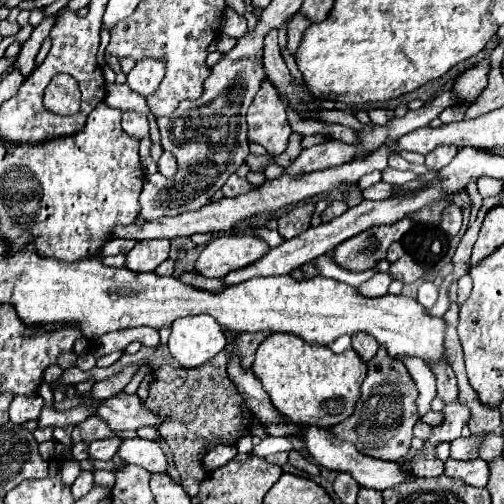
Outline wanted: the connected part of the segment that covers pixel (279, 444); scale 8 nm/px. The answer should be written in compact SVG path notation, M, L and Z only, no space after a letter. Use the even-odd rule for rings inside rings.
M266 438L262 440L252 452L260 454L260 456L268 456L268 454L274 454L274 452L280 452L280 450L292 450L292 446L288 444L286 438Z

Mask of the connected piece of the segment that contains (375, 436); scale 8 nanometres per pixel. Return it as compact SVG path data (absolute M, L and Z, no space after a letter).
M380 348L378 354L368 362L368 374L362 382L360 398L352 416L328 430L336 438L352 442L366 456L398 462L410 450L410 442L414 438L414 424L420 420L416 398L418 390L406 366L400 360L390 358L386 354L386 348Z

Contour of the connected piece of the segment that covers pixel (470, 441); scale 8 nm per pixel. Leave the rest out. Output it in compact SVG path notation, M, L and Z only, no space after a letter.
M482 434L480 436L468 436L468 438L456 438L454 442L450 442L450 458L454 458L454 460L478 458L482 438L484 438Z

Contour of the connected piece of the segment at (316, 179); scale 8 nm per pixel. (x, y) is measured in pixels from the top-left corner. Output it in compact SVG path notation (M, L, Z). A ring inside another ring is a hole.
M382 146L378 150L374 150L372 154L368 154L366 158L354 158L352 162L346 162L338 168L330 168L330 170L322 170L322 172L308 172L308 174L298 174L298 176L290 176L290 174L282 174L280 178L276 180L266 180L262 186L246 192L246 194L240 194L240 196L234 196L234 198L220 198L220 200L214 200L214 202L208 202L204 204L202 208L194 210L194 212L184 212L184 214L178 214L178 216L166 216L166 218L158 218L154 222L146 222L144 226L122 226L118 230L114 230L114 238L134 238L134 240L154 240L154 238L180 238L180 236L192 236L192 234L202 234L202 232L226 232L226 230L232 230L238 222L250 218L250 216L256 216L256 214L262 214L262 212L276 212L280 208L286 208L290 204L296 204L296 202L302 202L306 198L314 198L314 196L320 196L320 194L326 194L334 188L340 188L340 186L354 186L358 184L358 180L364 176L364 174L370 174L370 172L382 172L386 166L388 166L388 156L390 154L396 154L394 148L390 146Z

